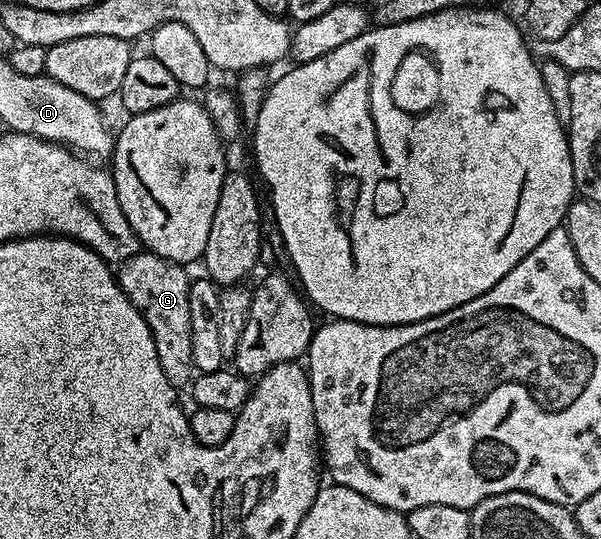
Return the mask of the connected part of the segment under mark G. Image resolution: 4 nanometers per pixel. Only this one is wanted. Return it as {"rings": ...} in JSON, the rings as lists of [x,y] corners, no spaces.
{"rings":[[[141,250],[140,254],[119,264],[118,282],[122,293],[130,297],[130,301],[142,313],[146,325],[150,325],[150,333],[154,337],[154,349],[158,349],[158,362],[162,365],[162,373],[166,373],[166,381],[177,389],[187,388],[198,372],[194,365],[194,349],[190,346],[190,275],[178,263],[153,255],[151,251]]]}

